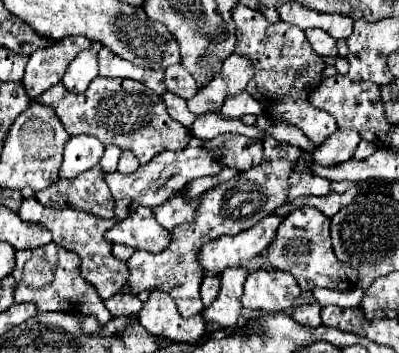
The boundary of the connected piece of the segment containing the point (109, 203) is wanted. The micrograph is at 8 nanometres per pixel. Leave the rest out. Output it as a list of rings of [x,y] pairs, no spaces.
[[[97,164],[77,178],[59,178],[59,182],[53,182],[47,190],[35,192],[35,198],[51,208],[75,208],[93,216],[115,218],[113,198],[103,178],[105,172]]]

